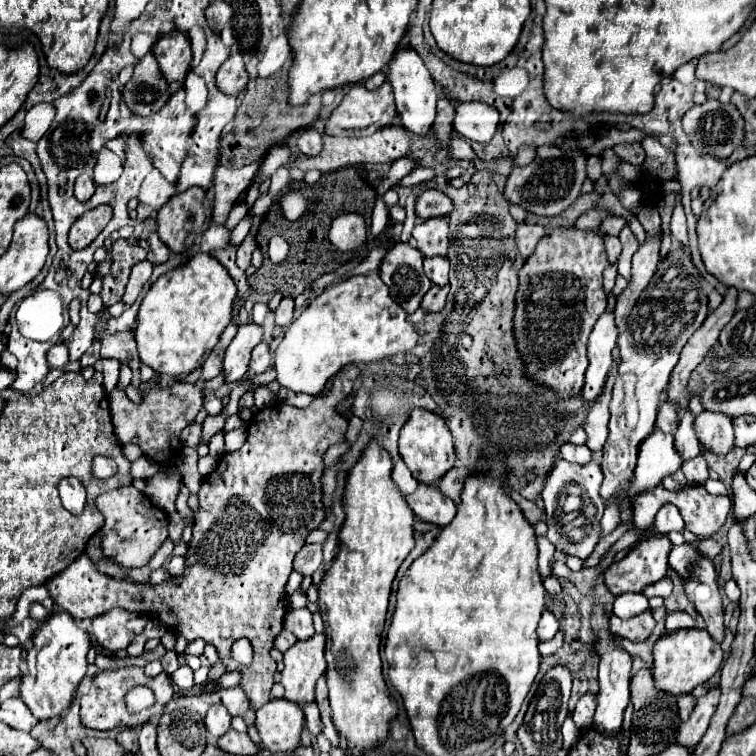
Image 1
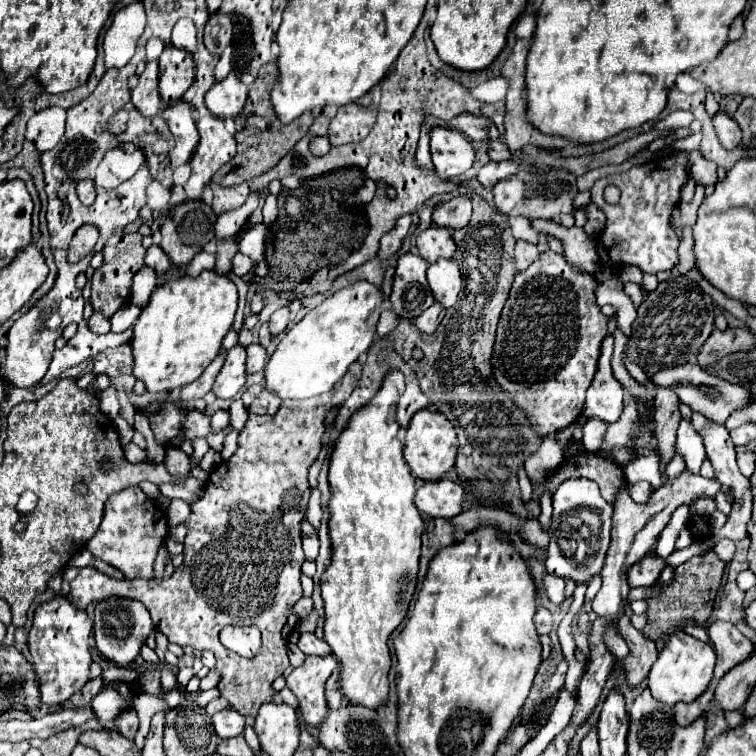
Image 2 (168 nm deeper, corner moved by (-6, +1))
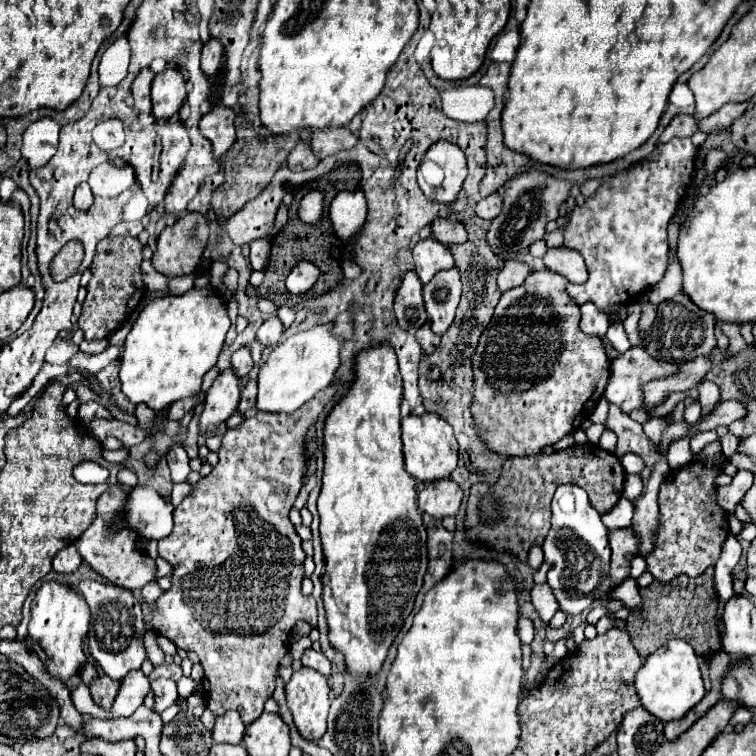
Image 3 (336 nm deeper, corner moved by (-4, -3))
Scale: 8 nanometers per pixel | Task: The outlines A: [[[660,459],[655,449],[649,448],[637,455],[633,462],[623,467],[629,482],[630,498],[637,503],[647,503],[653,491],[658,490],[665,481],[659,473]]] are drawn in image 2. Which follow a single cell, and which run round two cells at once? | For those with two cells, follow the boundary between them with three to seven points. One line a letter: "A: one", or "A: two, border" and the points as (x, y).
A: two, border (629, 482), (645, 480), (653, 490)

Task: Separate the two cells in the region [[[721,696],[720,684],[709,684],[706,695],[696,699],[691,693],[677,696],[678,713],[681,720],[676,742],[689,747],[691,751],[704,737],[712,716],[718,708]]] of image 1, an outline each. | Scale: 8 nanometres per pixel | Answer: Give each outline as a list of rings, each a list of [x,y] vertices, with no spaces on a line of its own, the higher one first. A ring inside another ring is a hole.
[[[709,684],[706,695],[697,699],[696,707],[689,715],[689,719],[681,722],[679,733],[676,736],[676,742],[689,747],[691,751],[698,745],[700,739],[704,737],[708,726],[710,726],[712,716],[718,708],[721,696],[720,684]]]
[[[686,693],[677,696],[678,713],[681,722],[689,719],[689,715],[692,714],[692,710],[696,707],[697,699],[691,693]]]

